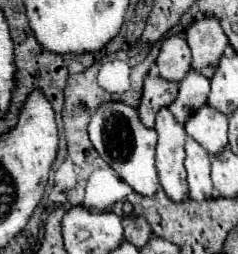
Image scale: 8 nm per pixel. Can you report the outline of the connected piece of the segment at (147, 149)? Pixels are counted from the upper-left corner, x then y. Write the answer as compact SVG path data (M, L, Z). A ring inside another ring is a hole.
M104 102L88 124L90 142L94 144L96 152L120 174L120 178L130 184L142 196L154 196L158 190L158 174L154 166L154 150L156 150L156 130L146 128L140 118L138 110L126 106L122 102Z

